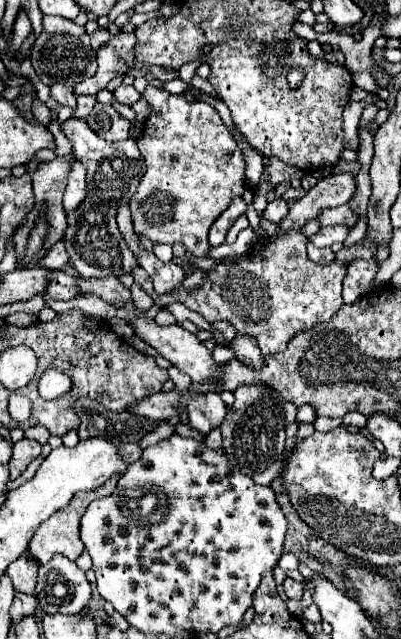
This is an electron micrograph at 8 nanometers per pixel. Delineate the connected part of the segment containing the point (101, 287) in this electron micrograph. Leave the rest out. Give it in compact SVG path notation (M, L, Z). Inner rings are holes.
M117 277L81 279L77 285L81 287L83 295L93 293L93 295L101 297L103 301L107 301L107 303L111 303L111 305L115 305L115 303L123 303L123 305L125 305L127 301L131 301L129 289L125 289Z

